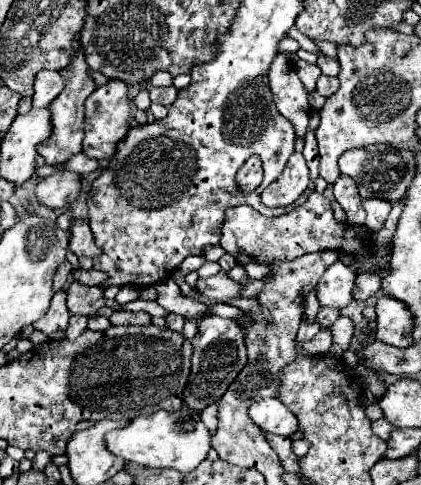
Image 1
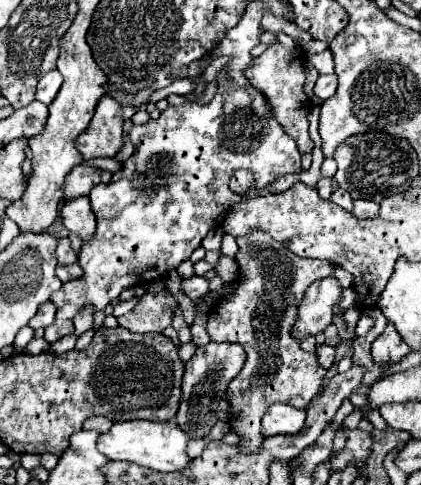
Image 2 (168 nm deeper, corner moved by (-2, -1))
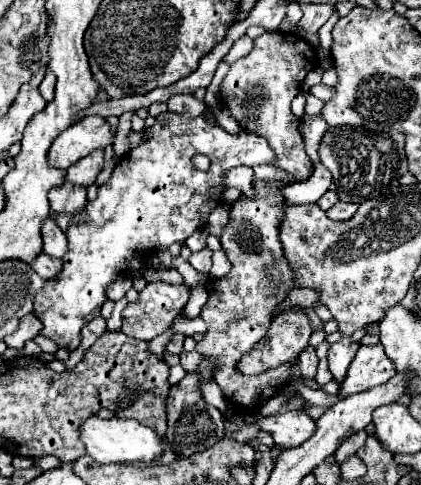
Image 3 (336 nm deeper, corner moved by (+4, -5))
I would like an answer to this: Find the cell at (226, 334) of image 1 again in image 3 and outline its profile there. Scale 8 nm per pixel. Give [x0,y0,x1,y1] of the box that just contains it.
[166,357,224,457]

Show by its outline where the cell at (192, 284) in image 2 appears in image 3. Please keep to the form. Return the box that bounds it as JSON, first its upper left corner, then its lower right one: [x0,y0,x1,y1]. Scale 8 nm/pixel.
[120,281,190,341]

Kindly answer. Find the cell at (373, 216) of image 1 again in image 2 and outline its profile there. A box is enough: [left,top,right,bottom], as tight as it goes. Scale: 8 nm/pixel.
[352,201,378,219]

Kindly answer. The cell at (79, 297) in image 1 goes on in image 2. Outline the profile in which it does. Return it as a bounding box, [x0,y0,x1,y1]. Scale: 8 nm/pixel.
[74,309,94,337]

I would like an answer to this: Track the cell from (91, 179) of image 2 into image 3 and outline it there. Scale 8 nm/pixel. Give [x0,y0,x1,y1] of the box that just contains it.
[66,151,104,187]

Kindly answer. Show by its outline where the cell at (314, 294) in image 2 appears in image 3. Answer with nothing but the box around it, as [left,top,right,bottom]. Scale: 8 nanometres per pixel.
[238,307,312,375]

